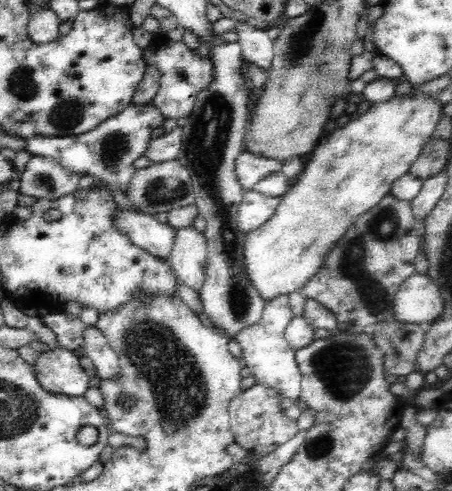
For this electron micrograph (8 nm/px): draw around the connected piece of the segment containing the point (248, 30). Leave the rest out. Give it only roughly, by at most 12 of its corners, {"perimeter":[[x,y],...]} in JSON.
{"perimeter":[[236,22],[244,62],[267,71],[274,53],[266,29]]}

